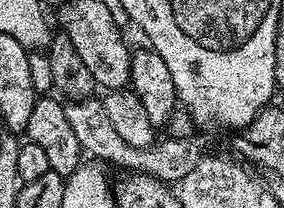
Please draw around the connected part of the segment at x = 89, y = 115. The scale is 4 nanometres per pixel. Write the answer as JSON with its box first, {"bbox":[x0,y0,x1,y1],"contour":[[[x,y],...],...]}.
{"bbox":[66,97,206,185],"contour":[[[96,97],[69,102],[66,106],[66,121],[70,121],[70,129],[74,129],[74,137],[78,137],[81,152],[88,154],[89,151],[93,160],[104,165],[113,163],[116,167],[124,167],[120,169],[128,173],[153,175],[155,179],[161,179],[169,185],[179,185],[186,173],[190,173],[190,169],[194,169],[194,165],[198,165],[198,161],[206,154],[205,148],[200,148],[195,138],[174,140],[164,137],[151,147],[126,145],[126,141],[122,141],[122,136],[115,131],[110,117],[106,117],[103,102]]]}

